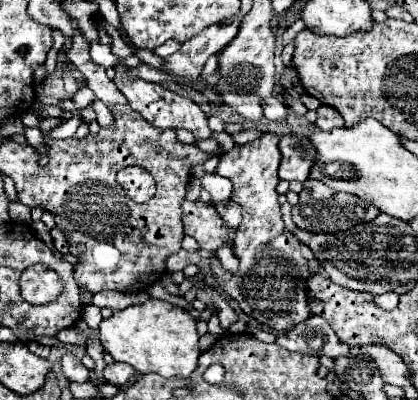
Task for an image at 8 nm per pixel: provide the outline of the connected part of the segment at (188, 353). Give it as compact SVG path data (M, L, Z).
M149 299L141 305L131 305L123 311L113 311L109 319L103 319L99 325L101 345L113 355L115 361L129 363L137 373L159 373L163 377L185 377L197 369L199 333L195 317L177 305L171 305L161 299Z

